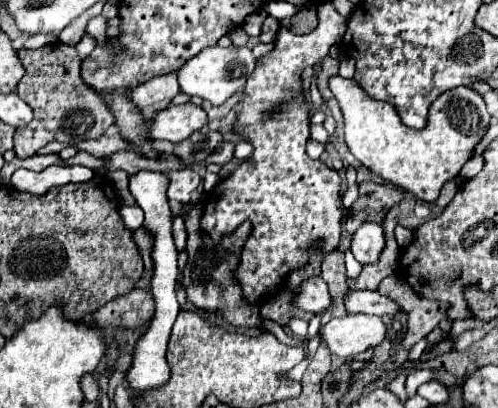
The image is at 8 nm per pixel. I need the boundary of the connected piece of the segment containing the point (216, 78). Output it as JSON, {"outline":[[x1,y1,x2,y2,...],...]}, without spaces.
{"outline":[[208,47,200,51,192,61,188,61,184,67,178,69,178,83,180,89,188,95,198,95,204,101,210,101,212,105,222,105,226,99,230,99,234,93,242,91,246,85,246,79,252,75,256,57,248,47]]}

